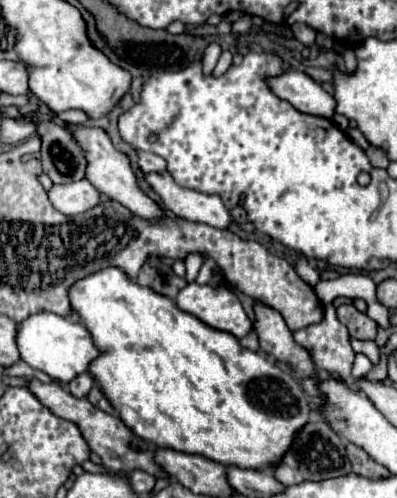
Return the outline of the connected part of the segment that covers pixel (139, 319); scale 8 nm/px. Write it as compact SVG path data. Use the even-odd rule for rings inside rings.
M107 267L75 281L69 289L69 301L99 349L99 357L89 365L91 375L117 409L121 421L143 441L203 455L221 465L259 469L279 461L291 447L295 431L307 423L311 411L307 403L309 397L287 371L279 369L279 365L265 355L241 347L231 333L217 331L181 311L169 297L135 283L123 269ZM269 381L279 385L279 389L271 393L261 387L257 389L257 383Z

